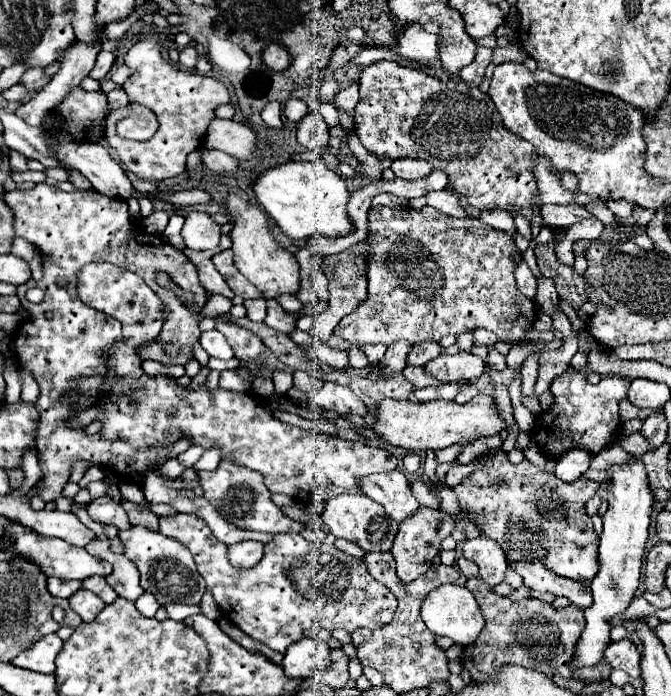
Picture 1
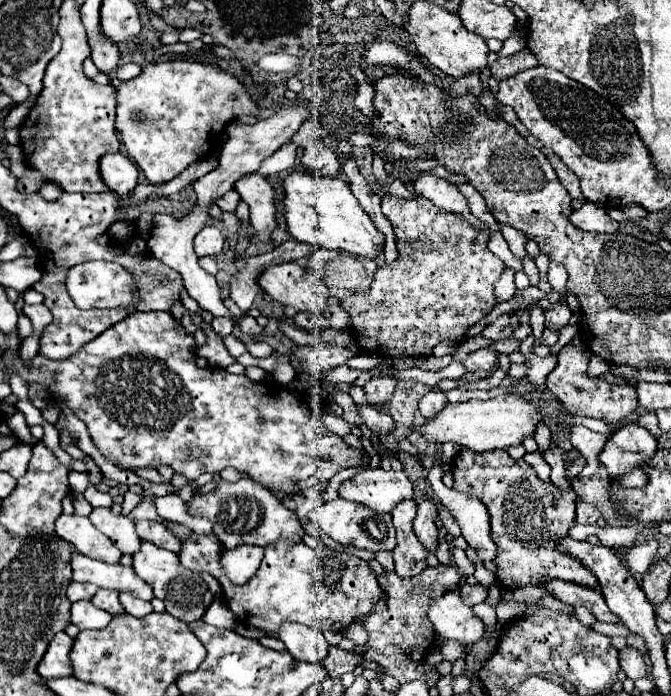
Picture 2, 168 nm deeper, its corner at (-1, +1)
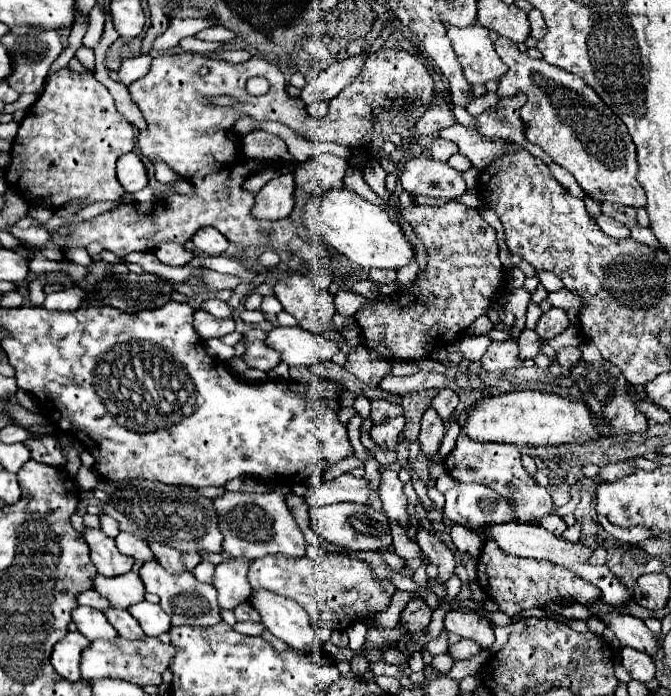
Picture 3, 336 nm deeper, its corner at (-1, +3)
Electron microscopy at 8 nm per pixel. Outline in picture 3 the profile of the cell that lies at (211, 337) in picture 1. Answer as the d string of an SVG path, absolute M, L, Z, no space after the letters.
M218 298L204 300L200 308L206 310L206 312L210 312L210 314L214 314L216 318L228 318L228 316L230 316L230 308L228 308L228 304L222 302L222 300L218 300Z

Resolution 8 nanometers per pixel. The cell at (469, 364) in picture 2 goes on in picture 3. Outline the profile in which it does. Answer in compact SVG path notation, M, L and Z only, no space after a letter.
M512 338L504 342L492 342L480 362L482 368L486 368L486 372L504 372L524 364L524 360L520 358L518 342L514 342Z

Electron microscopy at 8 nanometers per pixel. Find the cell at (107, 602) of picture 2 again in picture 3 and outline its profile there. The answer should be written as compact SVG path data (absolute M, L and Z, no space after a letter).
M110 608L110 610L106 612L106 618L108 618L108 622L116 628L116 632L118 632L120 636L124 636L126 640L136 640L136 638L142 638L142 636L144 636L142 628L140 628L138 622L130 616L128 610Z

